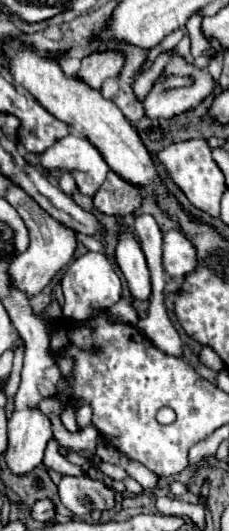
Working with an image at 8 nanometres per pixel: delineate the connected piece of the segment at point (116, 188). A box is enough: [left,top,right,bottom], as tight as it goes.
[92,170,144,218]

